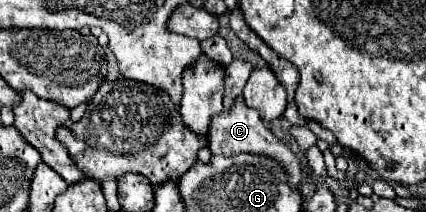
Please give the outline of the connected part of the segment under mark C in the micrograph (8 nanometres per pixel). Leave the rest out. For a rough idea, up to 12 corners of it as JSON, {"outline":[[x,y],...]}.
{"outline":[[239,95],[211,119],[213,155],[263,153],[299,187],[301,163]]}

